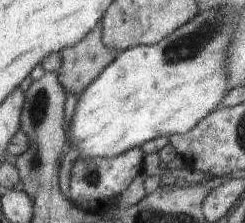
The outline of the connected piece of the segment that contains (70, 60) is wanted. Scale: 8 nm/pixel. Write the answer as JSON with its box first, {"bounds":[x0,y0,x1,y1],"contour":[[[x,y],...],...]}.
{"bounds":[60,23,118,96],"contour":[[[101,23],[93,28],[93,32],[73,48],[63,50],[63,66],[60,80],[68,93],[83,96],[87,88],[117,58],[118,50],[109,48],[103,41]]]}

